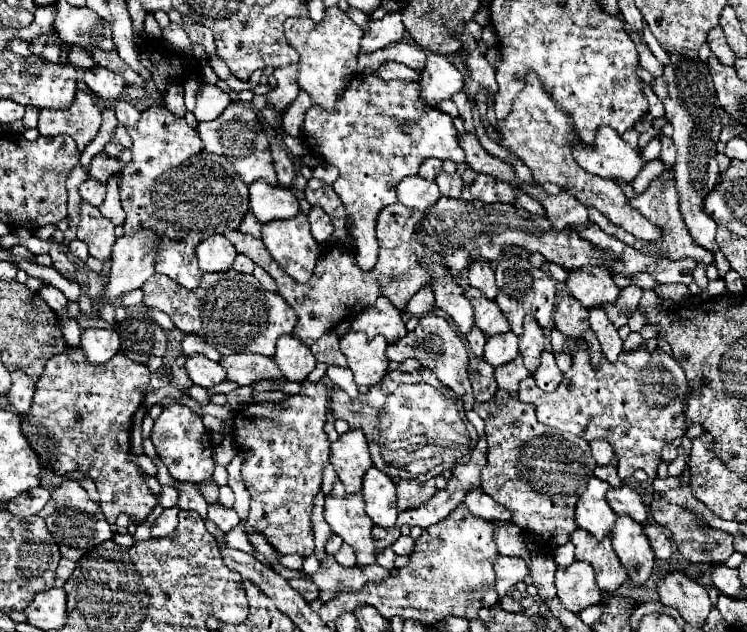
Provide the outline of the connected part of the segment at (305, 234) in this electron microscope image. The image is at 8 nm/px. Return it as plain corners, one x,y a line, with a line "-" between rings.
297,214
295,218
289,218
289,220
267,222
267,224
263,224
261,234
263,234
261,240
263,240
265,248
269,250
269,254
291,278
295,278
297,282
307,282
311,278
313,266
317,264
319,256
321,256
321,244
311,236
305,214

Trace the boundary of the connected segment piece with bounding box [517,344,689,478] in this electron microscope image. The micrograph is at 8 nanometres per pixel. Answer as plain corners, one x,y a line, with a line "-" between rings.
585,344
579,346
579,350
573,354
573,366
563,374
563,382
553,392
541,392
535,386
533,378
519,382
517,398
525,404
533,404
537,412
537,420
543,424
549,424
557,430
577,434
585,438
587,442
603,438
613,446
615,458
617,458
617,470
621,478
633,476
637,468
643,468
649,478
657,478
657,464
661,458
661,448
667,442
673,442
675,438
685,434
685,398
689,394
689,386
685,380
685,372
681,366
661,350
655,350
649,354
647,350
633,350
633,352
621,352
619,360
615,364
609,364
605,358
601,358
599,366
593,368
589,360
589,350

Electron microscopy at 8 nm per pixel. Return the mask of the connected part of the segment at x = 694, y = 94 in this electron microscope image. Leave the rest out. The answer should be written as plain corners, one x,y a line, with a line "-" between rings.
671,52
671,64
665,66
665,76
655,80
655,94
661,98
665,106
665,118
673,124
673,142
677,148
677,162
673,166
675,170
675,186
679,192
679,206
681,216
685,220
685,226
693,240
703,246
705,250
711,250
715,256
715,268
719,270
719,278
723,278
731,268
727,258
719,252
719,246
715,242
715,230
717,224
703,212
703,198
709,194
709,190
715,188
719,182
719,166
717,166
717,148
719,132
721,132
721,104
717,102
715,86
709,74
709,68
699,60
697,52

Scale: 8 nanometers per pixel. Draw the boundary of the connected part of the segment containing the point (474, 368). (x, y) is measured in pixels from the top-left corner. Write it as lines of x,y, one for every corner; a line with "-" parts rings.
473,356
469,362
469,380
473,386
473,396
477,402
491,400
491,396
497,392
497,382
493,378
493,366
485,362
483,358

